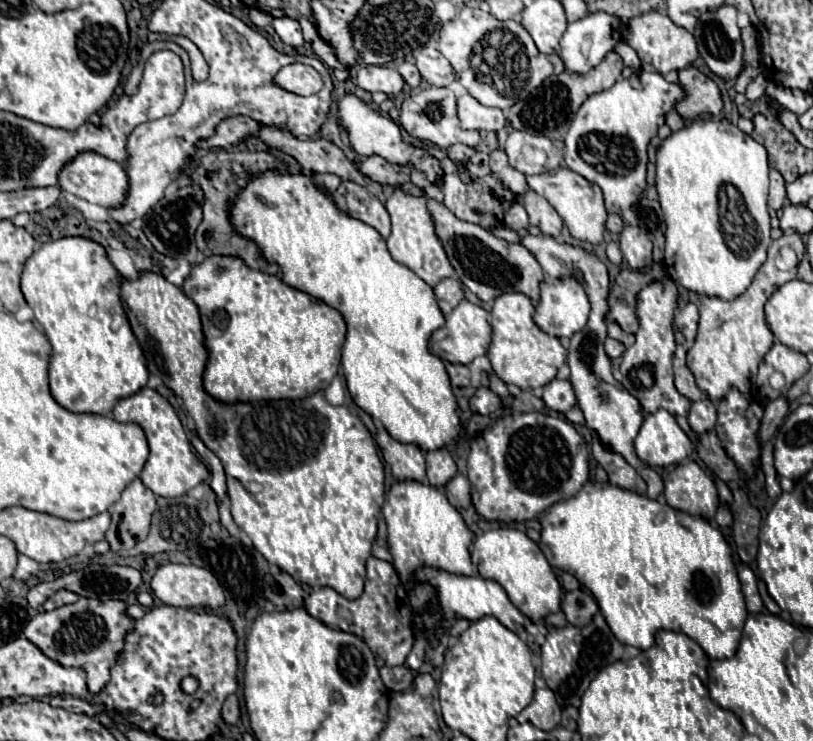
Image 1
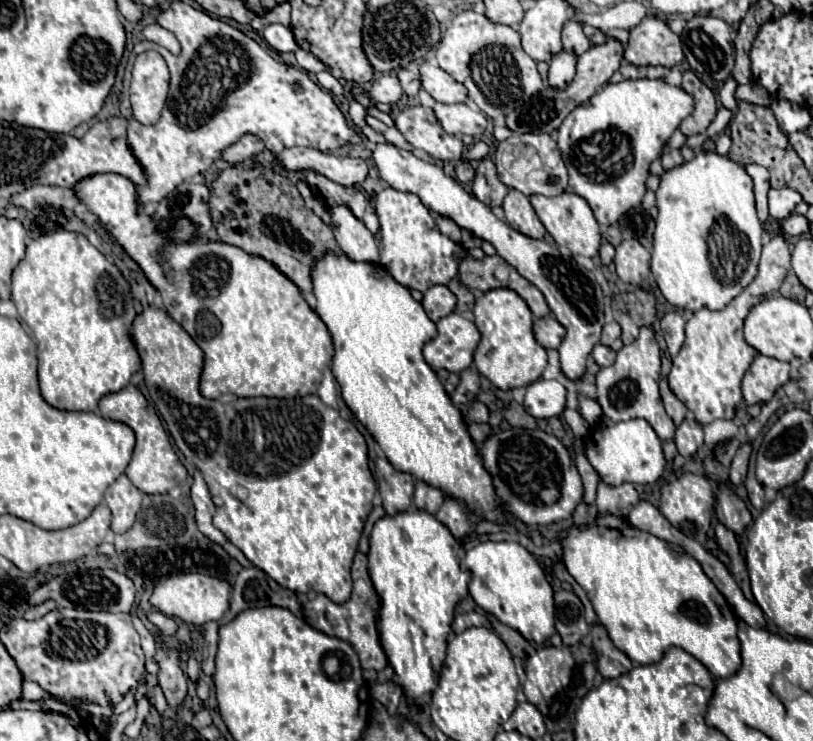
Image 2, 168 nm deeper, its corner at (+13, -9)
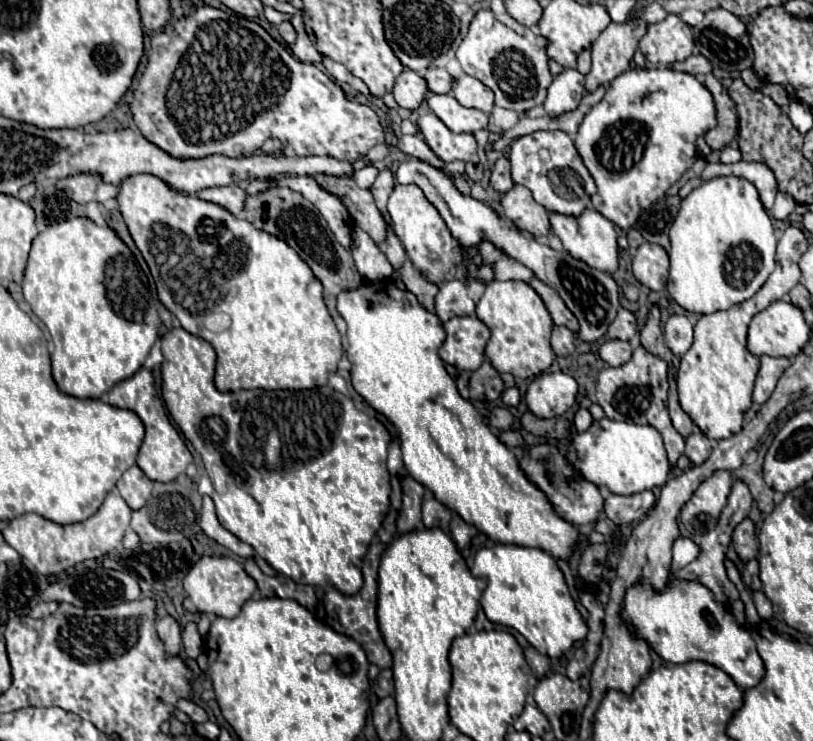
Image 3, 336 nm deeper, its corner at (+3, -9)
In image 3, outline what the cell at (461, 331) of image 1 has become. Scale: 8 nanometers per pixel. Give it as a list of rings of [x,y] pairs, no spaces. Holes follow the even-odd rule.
[[[472,316],[452,318],[444,324],[446,340],[440,358],[460,370],[478,370],[484,360],[484,346],[490,338],[488,326]]]

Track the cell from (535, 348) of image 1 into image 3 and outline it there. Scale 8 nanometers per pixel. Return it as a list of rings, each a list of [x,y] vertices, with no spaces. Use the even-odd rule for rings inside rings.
[[[492,280],[486,282],[486,290],[476,304],[478,318],[490,328],[490,340],[486,344],[486,356],[498,372],[508,372],[514,378],[534,378],[548,370],[554,352],[550,348],[552,318],[536,290],[518,280]]]

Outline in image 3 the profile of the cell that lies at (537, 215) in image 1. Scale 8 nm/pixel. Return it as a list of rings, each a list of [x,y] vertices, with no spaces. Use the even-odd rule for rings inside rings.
[[[514,184],[508,192],[502,194],[502,208],[506,218],[512,220],[516,228],[530,232],[534,238],[548,234],[548,212],[544,212],[544,208],[532,200],[532,192],[528,192],[528,188]]]

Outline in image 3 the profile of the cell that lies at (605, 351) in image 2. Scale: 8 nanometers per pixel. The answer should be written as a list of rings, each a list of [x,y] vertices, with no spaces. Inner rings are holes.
[[[606,340],[600,346],[600,358],[608,364],[608,366],[620,366],[626,364],[632,356],[632,346],[628,342],[622,340]]]

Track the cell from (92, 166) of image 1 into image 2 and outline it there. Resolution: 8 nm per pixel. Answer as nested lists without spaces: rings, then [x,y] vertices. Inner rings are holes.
[[[94,174],[82,178],[74,186],[74,192],[78,200],[100,218],[122,248],[142,266],[148,280],[162,294],[166,312],[204,350],[204,370],[200,380],[200,392],[204,398],[220,398],[226,392],[240,398],[296,398],[314,394],[320,388],[324,375],[331,371],[328,364],[334,356],[332,336],[326,324],[300,296],[298,288],[270,262],[250,256],[236,246],[200,242],[194,238],[194,224],[186,218],[178,220],[170,234],[160,234],[152,218],[138,214],[136,186],[120,174]]]

